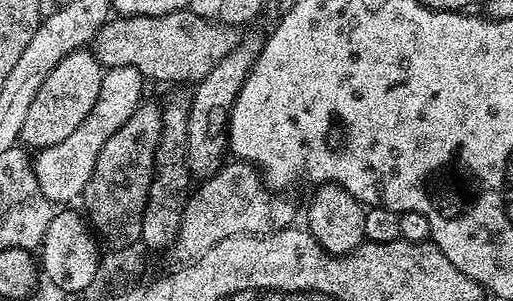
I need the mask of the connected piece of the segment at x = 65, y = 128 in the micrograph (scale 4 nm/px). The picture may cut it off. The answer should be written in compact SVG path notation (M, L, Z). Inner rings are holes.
M89 49L73 50L71 54L64 56L60 64L56 64L56 68L48 72L48 80L40 84L40 92L36 92L36 97L28 107L21 141L34 152L52 148L52 144L64 144L64 139L72 136L72 132L76 132L76 128L84 124L84 116L92 112L96 96L100 96L103 73L104 68Z

